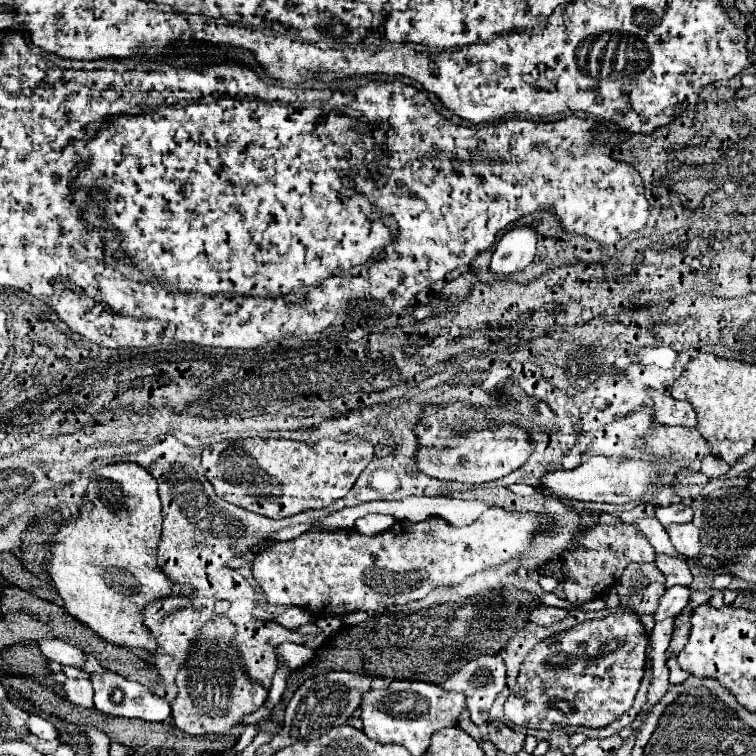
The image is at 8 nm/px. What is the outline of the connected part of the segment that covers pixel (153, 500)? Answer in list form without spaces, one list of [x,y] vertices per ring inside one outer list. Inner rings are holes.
[[[112,463],[92,471],[82,511],[74,519],[64,519],[48,553],[48,581],[54,581],[58,589],[58,605],[64,607],[66,613],[82,619],[82,623],[88,627],[98,625],[94,631],[110,643],[138,647],[150,653],[156,649],[156,643],[152,641],[148,629],[142,625],[144,605],[168,595],[192,593],[190,587],[172,583],[156,565],[156,547],[162,531],[162,505],[156,487],[156,479],[136,463]]]

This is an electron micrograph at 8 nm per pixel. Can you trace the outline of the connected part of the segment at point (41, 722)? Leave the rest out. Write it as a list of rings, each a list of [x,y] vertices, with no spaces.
[[[30,715],[26,727],[28,727],[28,731],[30,731],[32,735],[36,735],[38,739],[58,739],[56,727],[54,727],[48,719],[44,719],[44,717],[40,717],[40,715]]]

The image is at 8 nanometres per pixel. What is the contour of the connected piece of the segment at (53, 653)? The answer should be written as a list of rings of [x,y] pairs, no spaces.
[[[44,639],[44,641],[38,641],[38,649],[48,657],[48,659],[54,659],[62,665],[72,665],[72,667],[80,667],[86,659],[82,655],[80,649],[76,649],[74,645],[66,643],[66,641],[60,641],[60,639]]]

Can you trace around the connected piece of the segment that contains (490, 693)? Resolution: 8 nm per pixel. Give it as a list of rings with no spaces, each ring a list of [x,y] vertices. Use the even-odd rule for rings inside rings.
[[[484,655],[468,661],[458,673],[446,679],[444,689],[454,689],[466,695],[466,705],[472,723],[488,721],[488,711],[496,695],[504,689],[506,667],[500,655]]]

